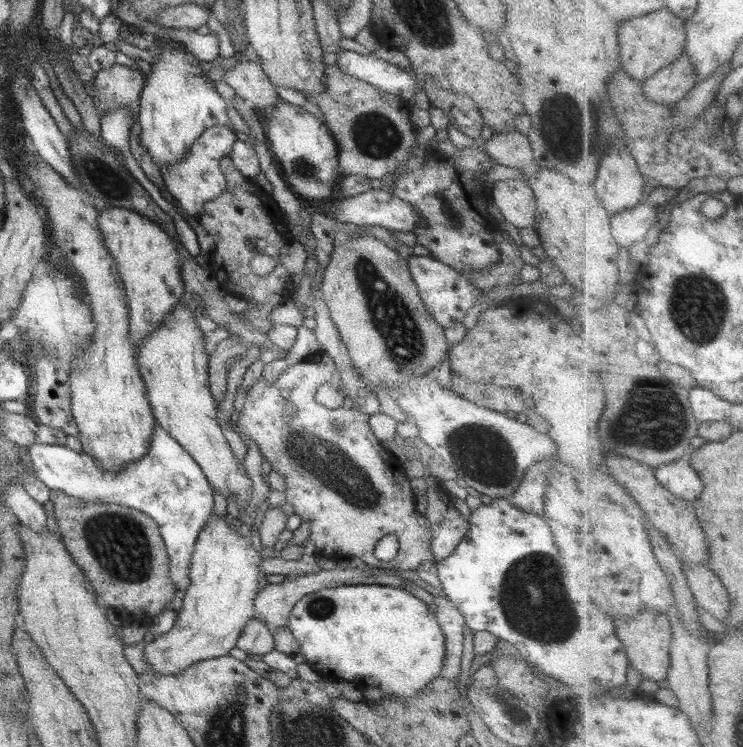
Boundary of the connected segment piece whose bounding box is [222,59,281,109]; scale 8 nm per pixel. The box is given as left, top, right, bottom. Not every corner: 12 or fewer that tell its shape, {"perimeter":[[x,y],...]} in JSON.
{"perimeter":[[244,59],[222,80],[253,108],[274,106],[275,84]]}

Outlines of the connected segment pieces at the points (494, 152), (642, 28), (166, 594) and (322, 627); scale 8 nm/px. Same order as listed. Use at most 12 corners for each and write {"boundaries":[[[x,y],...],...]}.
{"boundaries":[[[516,130],[480,141],[497,164],[525,172],[540,168],[530,138]],[[662,9],[624,22],[622,60],[645,81],[684,56],[687,20]],[[52,490],[100,606],[156,617],[178,591],[150,516]],[[362,581],[303,596],[287,627],[324,680],[402,701],[439,677],[424,601]]]}

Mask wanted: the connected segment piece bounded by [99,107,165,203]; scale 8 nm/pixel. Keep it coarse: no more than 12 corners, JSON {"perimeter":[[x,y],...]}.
{"perimeter":[[116,107],[100,117],[100,136],[157,203],[164,196],[130,151],[133,116]]}

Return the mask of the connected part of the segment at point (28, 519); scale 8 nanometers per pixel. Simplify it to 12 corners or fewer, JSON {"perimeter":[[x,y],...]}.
{"perimeter":[[22,483],[6,490],[5,505],[23,525],[48,531],[44,505]]}

